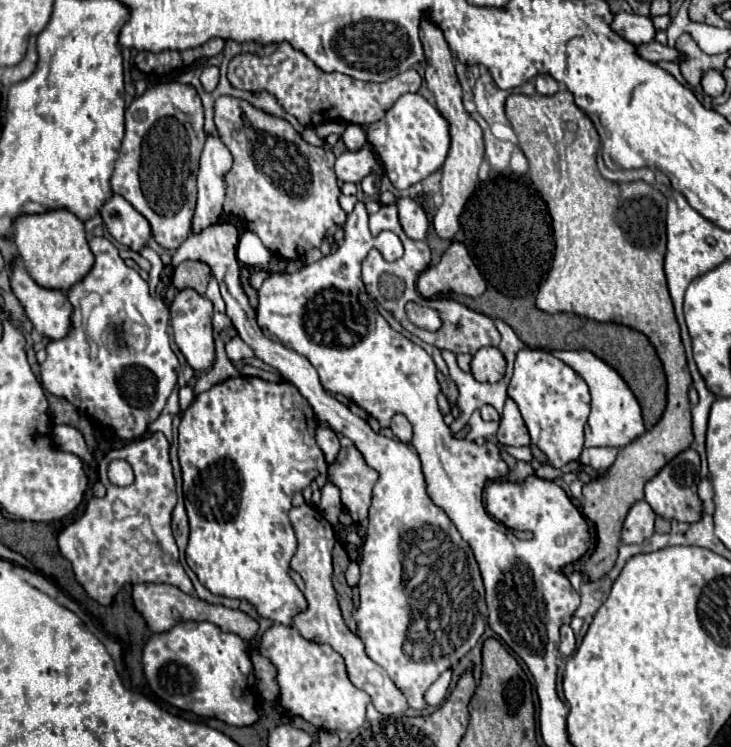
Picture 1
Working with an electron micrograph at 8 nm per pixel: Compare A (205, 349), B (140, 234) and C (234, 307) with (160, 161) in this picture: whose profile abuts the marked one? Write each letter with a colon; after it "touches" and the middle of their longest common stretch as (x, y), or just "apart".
A: apart
B: touches (136, 210)
C: touches (183, 241)

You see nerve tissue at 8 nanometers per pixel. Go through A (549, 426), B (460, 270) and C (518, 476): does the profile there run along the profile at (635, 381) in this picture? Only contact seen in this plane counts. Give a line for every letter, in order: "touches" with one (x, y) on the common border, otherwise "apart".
A: touches (538, 348)
B: touches (468, 295)
C: apart

